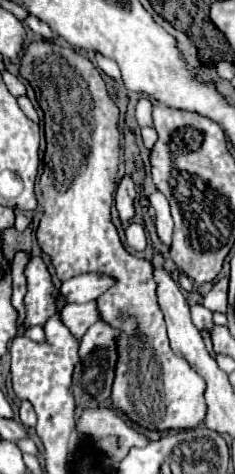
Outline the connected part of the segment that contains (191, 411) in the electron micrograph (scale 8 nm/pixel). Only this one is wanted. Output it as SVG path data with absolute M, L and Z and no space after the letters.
M45 39L33 41L21 55L19 73L31 83L39 107L45 113L47 149L43 157L43 173L39 177L39 187L43 195L43 217L35 233L37 243L41 251L49 255L51 265L55 267L59 279L71 279L83 273L113 275L113 279L117 279L117 283L109 287L109 291L105 291L101 299L97 299L99 319L109 323L109 327L119 329L117 367L111 391L113 407L123 411L135 425L149 431L195 429L199 423L205 421L205 411L207 411L203 399L205 381L189 367L185 359L173 355L165 333L163 313L157 305L151 263L127 253L111 219L115 175L119 163L119 131L117 131L119 109L107 95L107 87L99 75L99 69L93 65L93 61L77 53L73 47L61 47Z

